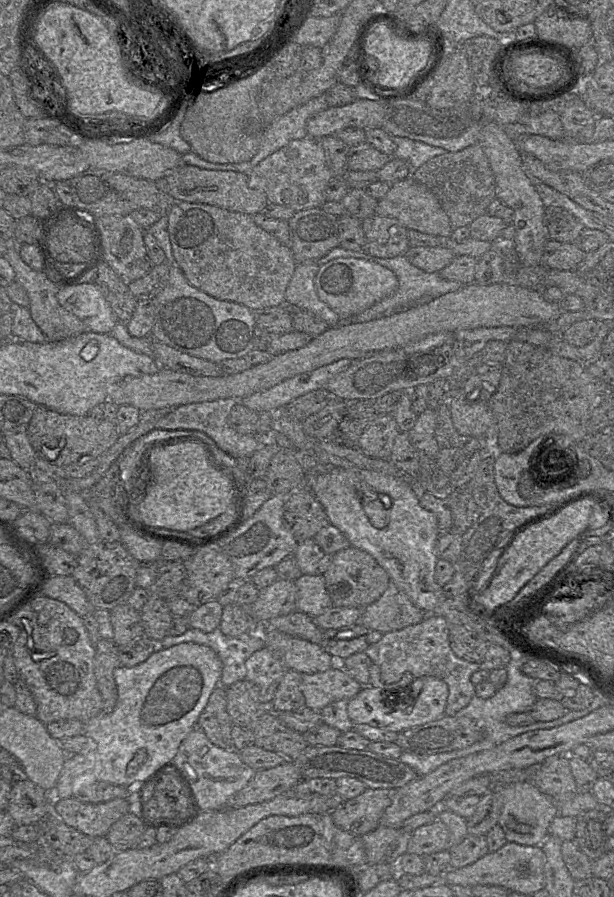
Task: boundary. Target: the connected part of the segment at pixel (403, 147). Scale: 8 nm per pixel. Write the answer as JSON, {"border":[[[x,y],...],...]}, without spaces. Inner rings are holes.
{"border":[[[393,137],[393,141],[396,144],[393,157],[405,160],[408,163],[408,177],[413,177],[415,171],[430,159],[448,152],[441,147],[431,146],[409,138]]]}

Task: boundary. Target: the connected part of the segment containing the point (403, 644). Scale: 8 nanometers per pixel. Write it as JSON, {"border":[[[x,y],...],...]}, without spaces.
{"border":[[[426,615],[419,623],[384,633],[378,642],[371,644],[364,652],[379,666],[382,681],[387,684],[399,681],[406,673],[411,673],[414,678],[434,676],[446,682],[448,698],[445,715],[448,716],[455,716],[469,704],[475,695],[471,676],[483,669],[483,663],[468,662],[455,655],[449,642],[449,624],[438,615]]]}

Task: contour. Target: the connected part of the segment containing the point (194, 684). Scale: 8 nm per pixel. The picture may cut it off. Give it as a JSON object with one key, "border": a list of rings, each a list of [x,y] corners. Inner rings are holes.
{"border":[[[180,643],[169,648],[160,647],[159,650],[153,652],[146,661],[139,665],[133,667],[119,666],[116,668],[114,671],[114,679],[117,685],[117,702],[114,710],[111,713],[100,713],[87,723],[83,723],[85,735],[93,740],[93,749],[86,753],[66,753],[68,755],[67,759],[64,762],[62,771],[55,787],[52,791],[48,792],[49,797],[59,799],[76,797],[76,795],[78,795],[82,789],[87,788],[93,783],[99,781],[132,789],[138,782],[148,778],[157,769],[169,762],[172,762],[182,741],[197,726],[200,714],[206,707],[210,695],[214,689],[220,685],[222,671],[223,665],[216,652],[208,646],[196,643]]]}

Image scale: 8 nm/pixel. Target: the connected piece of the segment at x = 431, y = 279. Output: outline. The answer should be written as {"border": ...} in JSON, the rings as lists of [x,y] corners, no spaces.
{"border":[[[335,247],[322,258],[320,258],[317,262],[320,266],[338,257],[353,257],[375,262],[390,269],[397,276],[398,279],[398,287],[392,294],[383,298],[370,308],[355,315],[351,320],[349,320],[352,322],[367,322],[370,320],[390,316],[399,310],[406,309],[408,307],[414,307],[415,305],[428,303],[446,293],[457,291],[463,286],[460,282],[444,279],[439,275],[439,273],[429,273],[423,271],[422,269],[411,264],[405,255],[399,255],[393,258],[378,258],[375,256],[371,256],[366,251],[352,251],[344,249],[342,247]]]}

